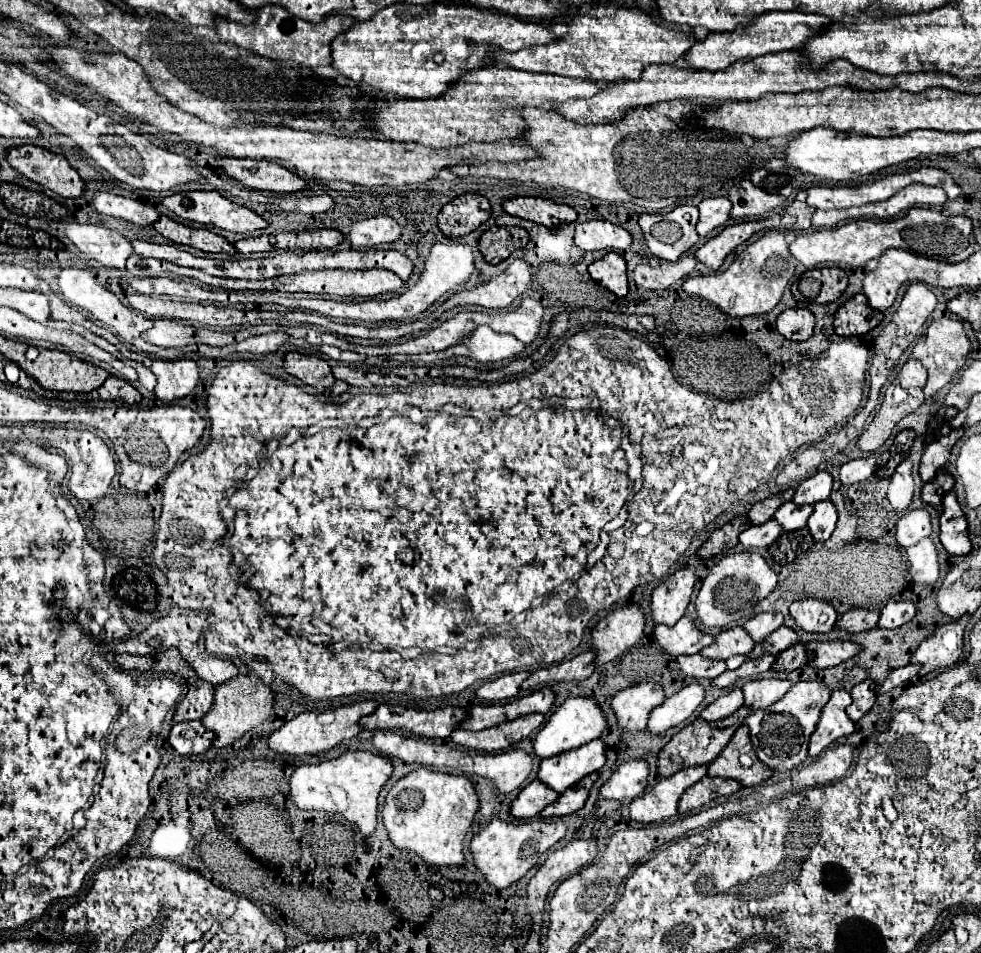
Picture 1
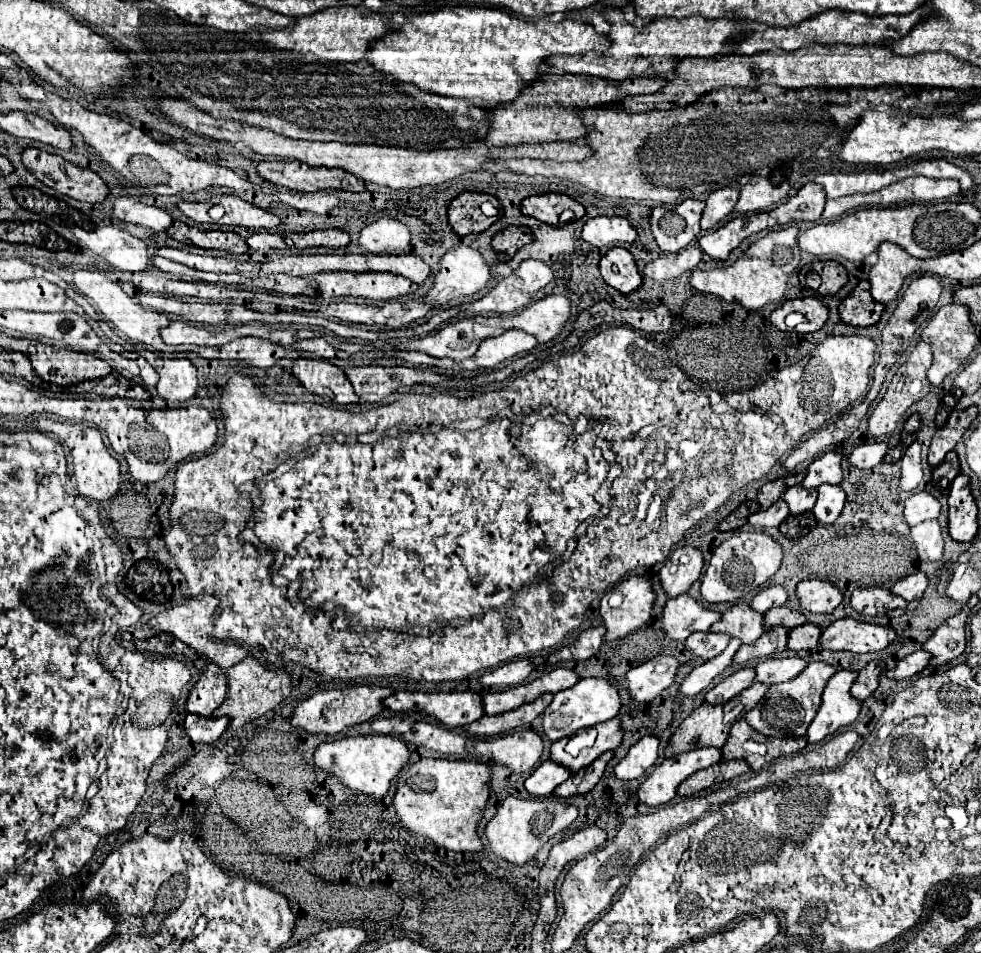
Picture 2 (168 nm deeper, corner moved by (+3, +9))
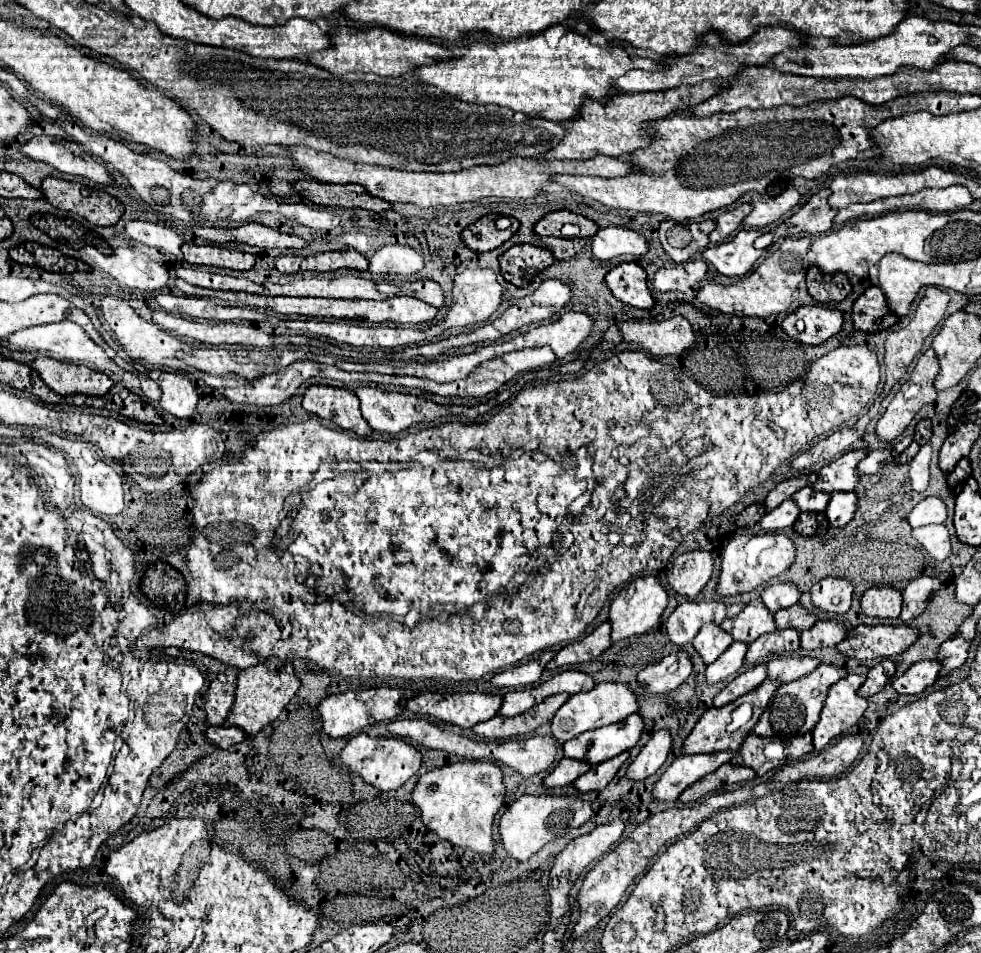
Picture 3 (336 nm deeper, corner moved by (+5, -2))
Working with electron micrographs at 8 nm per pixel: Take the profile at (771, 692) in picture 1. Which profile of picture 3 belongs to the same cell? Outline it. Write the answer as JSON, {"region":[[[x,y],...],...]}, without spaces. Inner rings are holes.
{"region":[[[778,656],[768,660],[768,678],[776,678],[782,684],[798,680],[818,668],[822,662],[810,656]]]}

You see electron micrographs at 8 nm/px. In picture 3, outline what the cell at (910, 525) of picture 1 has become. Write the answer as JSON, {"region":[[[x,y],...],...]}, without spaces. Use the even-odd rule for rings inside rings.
{"region":[[[936,496],[924,498],[914,506],[908,520],[912,528],[926,526],[926,524],[942,524],[946,520],[946,504]]]}

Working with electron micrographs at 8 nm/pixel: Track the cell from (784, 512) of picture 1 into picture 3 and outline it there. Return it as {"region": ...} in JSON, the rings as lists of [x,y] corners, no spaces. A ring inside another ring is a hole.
{"region":[[[806,486],[794,494],[794,500],[804,512],[822,512],[830,502],[830,494],[816,492],[814,488]]]}

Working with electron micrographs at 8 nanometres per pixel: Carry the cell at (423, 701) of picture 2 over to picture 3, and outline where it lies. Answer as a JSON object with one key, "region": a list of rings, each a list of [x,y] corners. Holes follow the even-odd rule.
{"region":[[[424,692],[416,698],[404,700],[402,706],[422,714],[434,716],[436,720],[456,724],[460,728],[472,728],[478,722],[490,720],[498,714],[502,706],[502,694],[486,694],[486,692],[466,692],[466,694],[436,694]]]}

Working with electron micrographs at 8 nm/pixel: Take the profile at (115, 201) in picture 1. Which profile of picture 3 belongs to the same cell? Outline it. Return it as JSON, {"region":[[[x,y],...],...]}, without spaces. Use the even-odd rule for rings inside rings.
{"region":[[[132,220],[132,222],[126,222],[126,234],[136,242],[142,242],[146,246],[156,246],[168,254],[182,258],[180,246],[184,244],[184,240],[174,230],[170,230],[166,226]]]}

